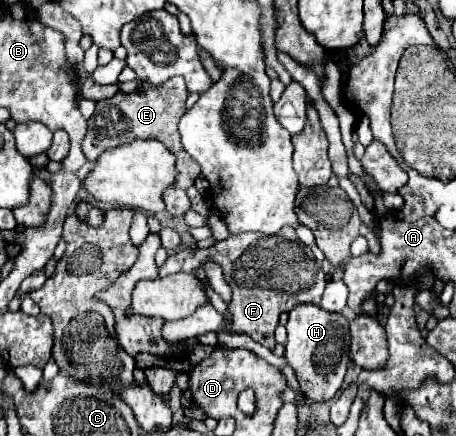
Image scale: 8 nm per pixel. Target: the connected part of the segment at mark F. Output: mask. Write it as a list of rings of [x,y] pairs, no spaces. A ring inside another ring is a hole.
[[[294,229],[288,231],[288,237],[280,235],[264,235],[264,233],[242,233],[218,241],[206,249],[182,249],[178,253],[168,255],[162,267],[158,267],[160,277],[168,277],[178,271],[196,273],[206,261],[216,261],[226,271],[226,279],[232,289],[238,289],[238,295],[232,297],[228,305],[232,313],[232,331],[246,333],[256,343],[274,349],[274,331],[278,325],[278,317],[284,311],[290,311],[298,303],[320,303],[326,285],[326,273],[318,267],[312,249],[294,235]],[[240,259],[240,273],[236,273],[236,263]]]

